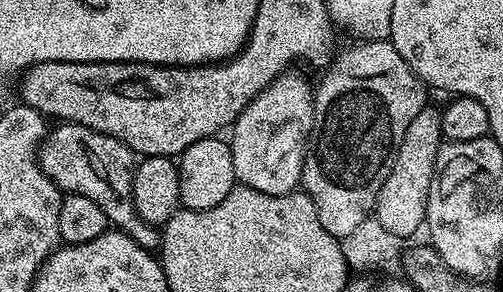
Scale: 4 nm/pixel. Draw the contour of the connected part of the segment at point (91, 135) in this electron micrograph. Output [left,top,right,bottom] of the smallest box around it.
[40,122,160,252]

